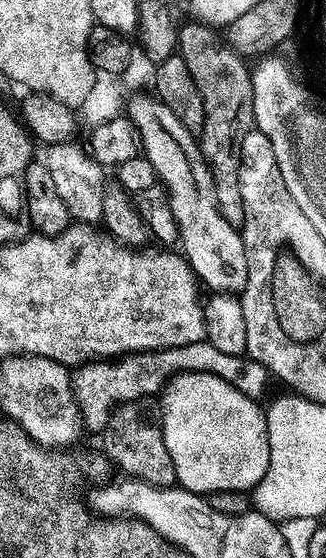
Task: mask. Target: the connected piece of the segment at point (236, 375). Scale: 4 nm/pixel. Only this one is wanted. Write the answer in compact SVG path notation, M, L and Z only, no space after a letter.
M206 339L198 343L186 343L186 347L159 349L155 353L126 355L111 361L98 359L82 365L74 373L75 396L83 424L89 430L107 429L108 422L118 407L139 402L141 400L139 397L152 397L155 393L157 396L164 386L180 373L218 375L218 379L230 383L230 387L242 391L242 395L253 399L260 399L267 391L270 381L269 371L262 363L247 355L243 357L225 355Z

